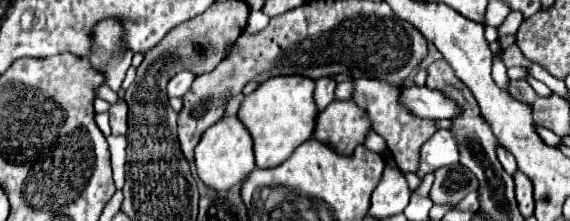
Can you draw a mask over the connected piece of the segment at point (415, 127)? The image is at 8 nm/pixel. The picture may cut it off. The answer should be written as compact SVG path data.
M355 79L353 81L353 101L369 115L373 131L379 133L387 141L387 149L395 157L399 169L403 173L413 173L417 169L421 145L437 129L435 129L435 121L433 119L421 119L421 117L415 117L415 115L407 113L407 109L403 109L397 103L399 93L401 93L401 87L389 85L385 81L375 81L375 79Z

